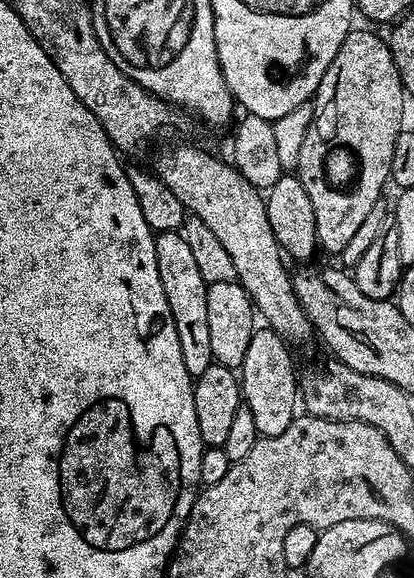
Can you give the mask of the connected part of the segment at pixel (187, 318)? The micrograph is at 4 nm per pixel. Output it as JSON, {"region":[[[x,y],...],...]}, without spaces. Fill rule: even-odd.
{"region":[[[182,232],[160,233],[155,239],[157,271],[161,271],[161,287],[165,287],[165,299],[169,299],[169,311],[173,311],[173,323],[177,327],[177,339],[181,339],[181,357],[192,378],[199,377],[205,367],[213,364],[213,347],[209,340],[209,303],[207,282],[201,277],[200,268],[192,254],[192,248]]]}

